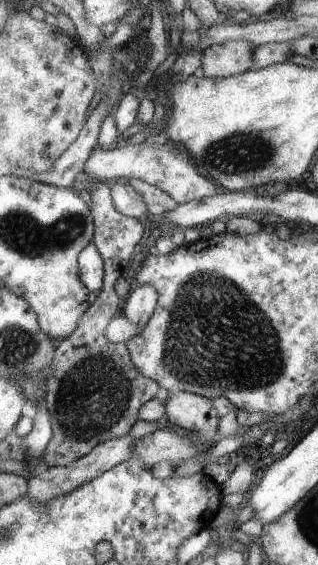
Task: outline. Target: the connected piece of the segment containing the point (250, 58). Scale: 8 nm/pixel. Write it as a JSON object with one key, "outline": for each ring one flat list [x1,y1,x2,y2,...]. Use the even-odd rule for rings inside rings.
{"outline":[[247,39,215,43,203,50,203,67,200,73,223,79,257,70,255,49,257,45]]}

